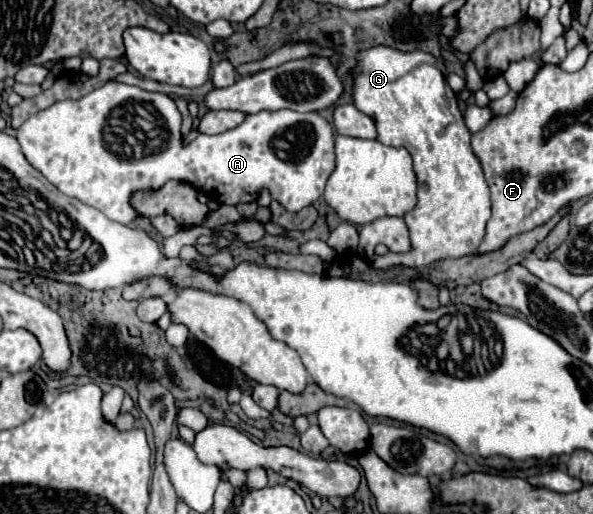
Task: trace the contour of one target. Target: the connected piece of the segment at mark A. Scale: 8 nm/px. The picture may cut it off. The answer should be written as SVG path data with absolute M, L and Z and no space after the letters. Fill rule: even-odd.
M106 82L104 86L96 88L94 92L86 94L84 98L78 98L78 100L62 100L62 102L56 102L52 104L50 108L46 110L40 110L38 114L30 116L18 130L16 130L16 140L20 142L22 146L22 152L26 156L26 160L38 170L44 174L44 178L56 186L62 194L70 196L70 198L76 198L80 202L84 202L86 206L92 206L100 212L104 212L110 220L116 220L116 222L122 222L122 224L132 224L140 214L132 208L130 204L130 196L136 192L136 190L158 190L162 188L168 180L180 180L180 182L188 182L190 186L194 186L196 190L204 192L206 196L214 198L216 202L220 204L248 204L248 202L254 202L258 198L258 192L260 190L268 190L270 196L274 200L280 202L280 206L284 206L284 210L288 212L300 212L302 208L310 206L312 202L316 202L322 192L324 192L324 186L326 186L326 180L330 176L330 172L334 170L334 130L332 130L332 124L326 122L318 112L294 112L294 110L276 110L276 112L256 112L256 114L248 114L246 120L242 122L242 126L236 126L234 130L226 130L222 134L216 134L216 136L206 136L206 134L200 134L196 140L192 140L190 144L184 144L182 140L182 132L180 132L180 126L182 126L182 116L176 108L176 102L172 96L168 94L162 94L162 92L148 92L148 90L142 90L138 86L130 86L130 84L120 84L120 82Z

